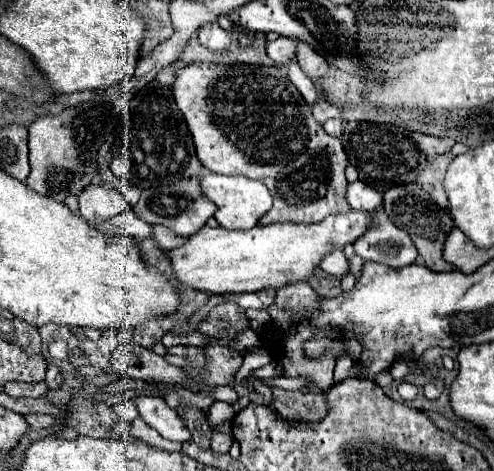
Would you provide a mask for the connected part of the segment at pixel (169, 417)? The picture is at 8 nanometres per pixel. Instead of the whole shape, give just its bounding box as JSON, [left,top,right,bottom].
[133,394,191,442]

